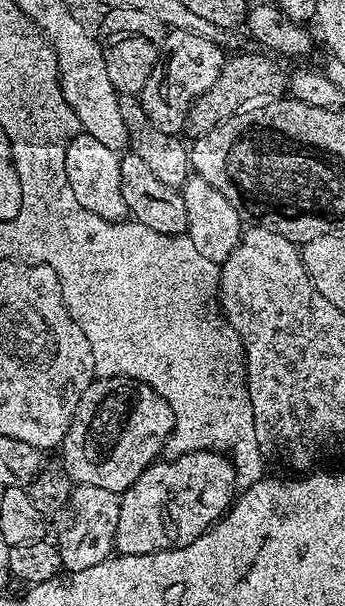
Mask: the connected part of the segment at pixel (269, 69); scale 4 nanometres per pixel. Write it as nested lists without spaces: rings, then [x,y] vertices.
[[[238,54],[229,59],[226,63],[226,67],[222,70],[222,75],[216,80],[216,84],[212,84],[212,88],[208,88],[203,94],[199,94],[197,98],[194,100],[193,106],[190,107],[190,121],[188,123],[189,133],[194,133],[194,136],[201,136],[207,134],[209,130],[212,128],[216,128],[220,123],[226,121],[226,119],[230,118],[233,114],[239,113],[243,109],[243,107],[250,108],[255,104],[261,103],[263,100],[267,102],[277,102],[279,98],[283,97],[287,93],[288,90],[288,74],[285,74],[282,71],[282,66],[277,62],[274,58],[269,58],[266,54]]]

